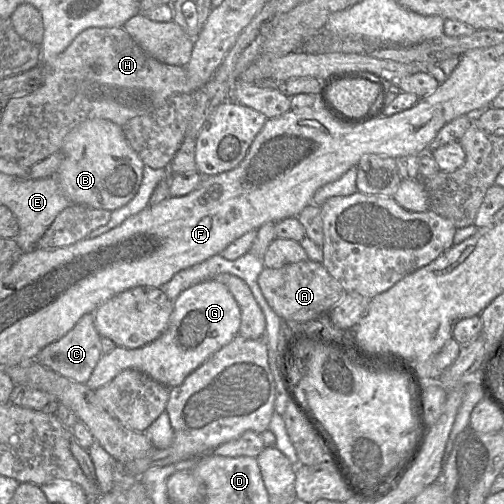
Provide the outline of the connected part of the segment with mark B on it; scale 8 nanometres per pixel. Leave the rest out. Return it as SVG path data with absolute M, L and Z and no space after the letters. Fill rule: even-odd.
M92 118L75 126L65 137L61 153L62 162L56 178L63 193L72 204L113 211L126 205L139 190L143 178L144 163L128 143L123 126L108 119Z

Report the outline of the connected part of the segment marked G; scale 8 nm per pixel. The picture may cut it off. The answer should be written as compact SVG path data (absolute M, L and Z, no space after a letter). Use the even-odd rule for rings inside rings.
M207 280L184 290L173 302L167 330L156 340L139 348L116 347L103 354L86 385L92 389L106 385L125 369L135 369L168 388L184 380L239 333L241 311L229 289L221 282Z

